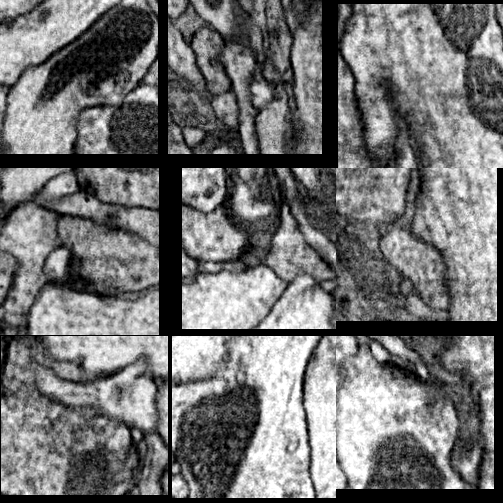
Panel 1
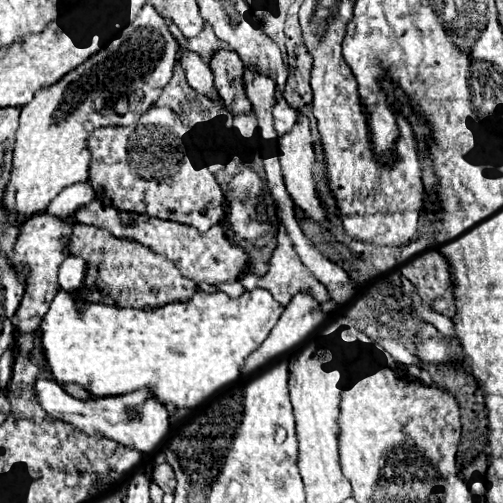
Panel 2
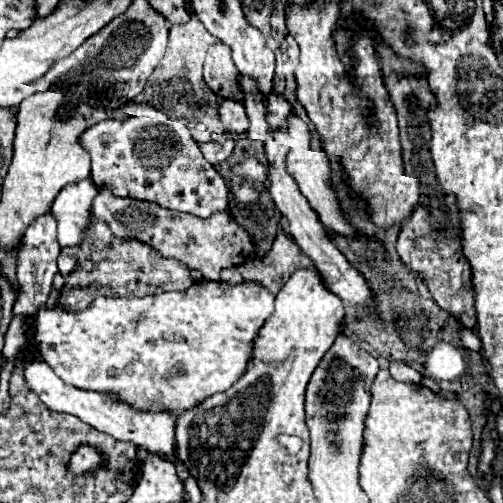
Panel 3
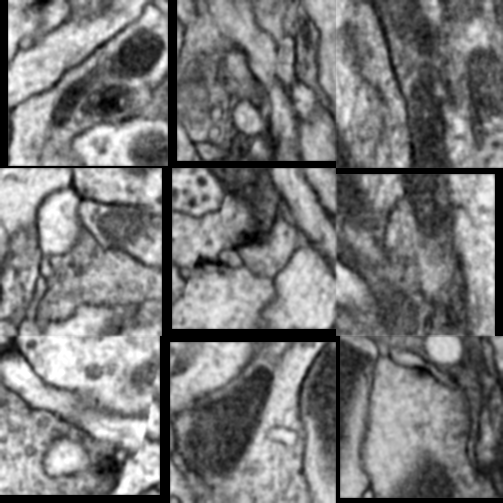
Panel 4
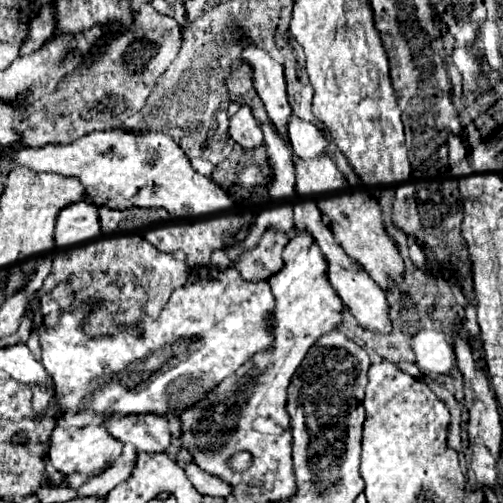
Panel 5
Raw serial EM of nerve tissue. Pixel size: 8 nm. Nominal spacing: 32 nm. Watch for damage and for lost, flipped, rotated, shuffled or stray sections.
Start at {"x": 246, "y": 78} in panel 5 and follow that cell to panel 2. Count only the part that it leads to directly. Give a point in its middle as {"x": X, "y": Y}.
{"x": 228, "y": 67}

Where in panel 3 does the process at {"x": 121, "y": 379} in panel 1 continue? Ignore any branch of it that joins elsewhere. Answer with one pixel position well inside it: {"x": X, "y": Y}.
{"x": 156, "y": 430}

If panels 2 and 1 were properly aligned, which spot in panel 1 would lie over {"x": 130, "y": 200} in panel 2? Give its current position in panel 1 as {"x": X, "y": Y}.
{"x": 114, "y": 190}

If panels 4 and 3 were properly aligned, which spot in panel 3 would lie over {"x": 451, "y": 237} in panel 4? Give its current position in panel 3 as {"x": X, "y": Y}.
{"x": 464, "y": 242}

